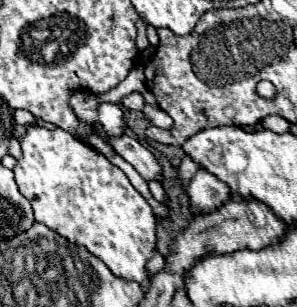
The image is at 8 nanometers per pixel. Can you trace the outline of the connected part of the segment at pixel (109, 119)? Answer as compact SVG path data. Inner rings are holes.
M114 102L100 106L100 122L104 122L104 130L108 134L116 134L116 136L122 136L124 130L128 128L128 116Z

